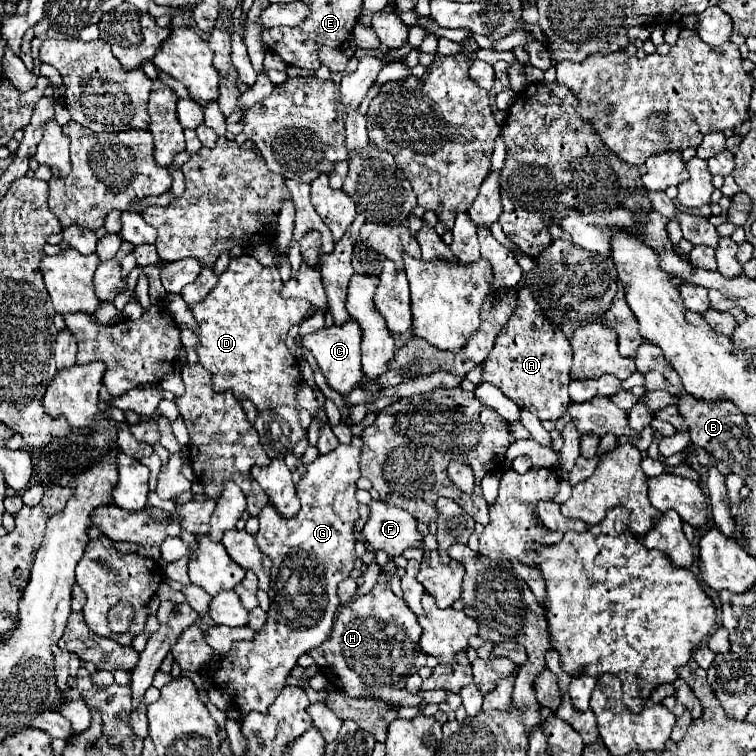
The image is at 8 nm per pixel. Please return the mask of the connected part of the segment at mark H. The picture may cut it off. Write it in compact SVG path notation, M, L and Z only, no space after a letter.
M380 581L354 603L342 603L338 607L328 641L310 649L308 655L316 661L330 685L340 687L348 697L376 697L392 705L414 707L420 703L420 697L408 695L404 685L408 675L426 665L426 655L418 645L420 635L422 629L416 615L404 599L396 597L390 587Z

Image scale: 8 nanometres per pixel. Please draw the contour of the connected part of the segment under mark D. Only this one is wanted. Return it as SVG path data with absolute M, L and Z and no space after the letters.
M252 255L234 257L228 269L220 275L218 285L204 297L204 301L198 301L192 305L192 313L200 325L200 333L198 333L200 347L196 349L196 353L200 357L200 365L210 373L212 387L216 391L232 389L238 401L250 399L258 411L274 409L280 405L296 407L302 429L308 429L312 417L296 401L296 387L302 383L302 373L300 373L296 357L288 351L284 341L290 327L300 323L308 315L312 305L300 299L282 299L280 291L282 291L282 279L276 267L264 267Z

